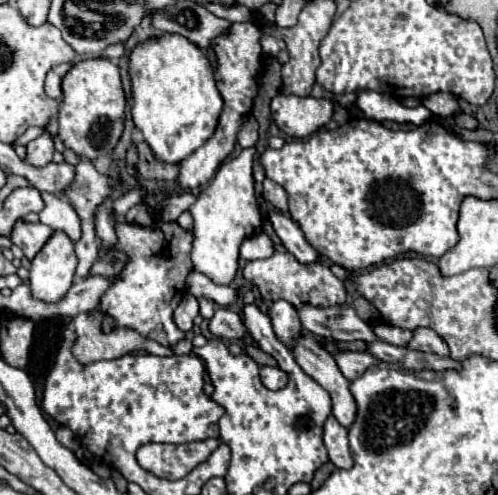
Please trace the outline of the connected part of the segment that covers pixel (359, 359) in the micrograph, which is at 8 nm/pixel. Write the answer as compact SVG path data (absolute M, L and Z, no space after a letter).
M340 351L340 353L334 355L334 359L336 359L336 365L340 367L342 375L344 375L348 381L360 377L370 365L378 363L376 357L372 357L370 353L352 353L352 351L346 351L346 353Z

